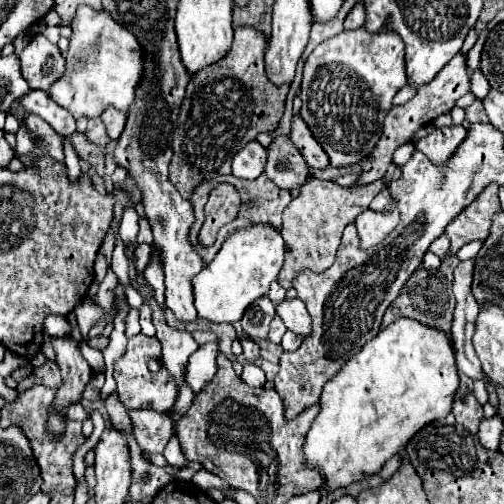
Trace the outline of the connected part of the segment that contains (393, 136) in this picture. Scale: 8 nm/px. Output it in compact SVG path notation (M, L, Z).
M459 53L459 55L455 55L453 61L449 61L449 63L445 65L443 71L437 73L437 77L435 77L429 85L425 85L423 89L419 89L417 95L415 95L411 101L407 101L405 105L393 107L393 109L387 113L387 117L385 117L385 127L383 127L385 133L381 135L381 139L379 139L377 147L375 147L375 153L369 157L369 161L373 163L371 171L375 171L375 181L385 175L385 171L387 171L387 167L389 167L389 163L391 163L391 155L393 155L393 151L395 151L397 147L401 147L403 143L407 143L407 141L415 135L415 131L417 131L419 127L423 127L423 125L431 123L435 117L447 113L447 111L455 105L455 101L457 101L461 95L465 95L465 93L469 93L469 73L467 73L467 65L465 65L465 55Z

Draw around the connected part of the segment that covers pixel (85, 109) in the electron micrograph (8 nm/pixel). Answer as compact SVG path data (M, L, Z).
M87 5L77 7L71 29L73 35L69 37L67 57L77 69L71 75L67 75L65 69L65 73L49 87L47 95L75 119L99 117L107 105L127 111L135 99L135 85L139 85L143 73L143 61L135 35L123 29L107 11L95 11Z

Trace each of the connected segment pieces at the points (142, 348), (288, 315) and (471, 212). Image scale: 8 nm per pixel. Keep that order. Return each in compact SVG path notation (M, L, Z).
M139 333L139 335L129 339L127 353L115 361L113 377L117 381L117 397L127 409L153 409L153 411L165 413L165 411L169 411L173 407L175 397L177 397L173 377L165 371L165 367L161 367L161 371L155 377L151 377L151 373L147 369L147 361L149 359L159 361L159 353L161 353L159 339L143 337L143 333Z
M297 297L283 299L275 309L277 309L277 315L283 319L283 323L287 325L287 329L307 337L307 329L311 327L311 317L307 317L307 309Z
M489 185L479 199L475 199L459 217L455 217L455 223L447 227L447 237L451 239L451 249L449 255L455 257L457 251L475 241L475 239L487 239L491 219L495 213L501 211L499 197L497 197L497 185Z

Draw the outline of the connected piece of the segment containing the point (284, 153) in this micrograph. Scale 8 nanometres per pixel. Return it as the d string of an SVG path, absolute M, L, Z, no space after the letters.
M277 137L271 147L267 149L267 169L265 175L273 181L279 189L299 189L305 185L309 177L309 167L303 157L297 153L295 145L291 145L289 137Z

